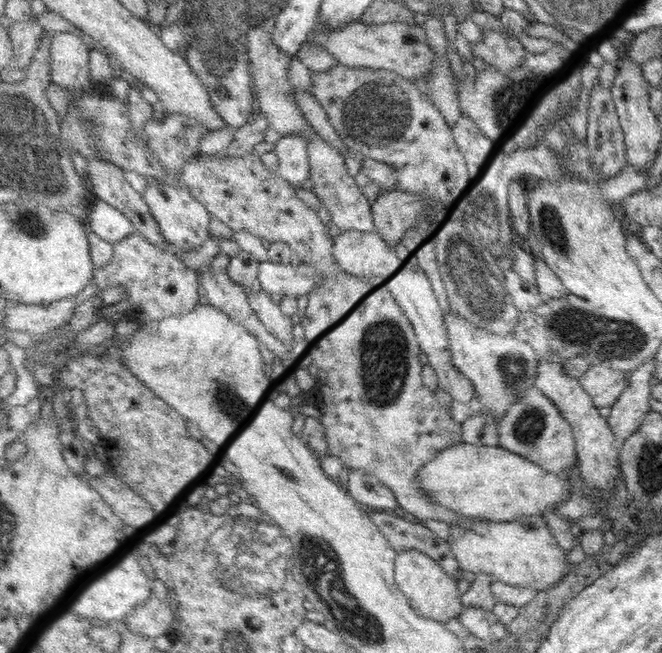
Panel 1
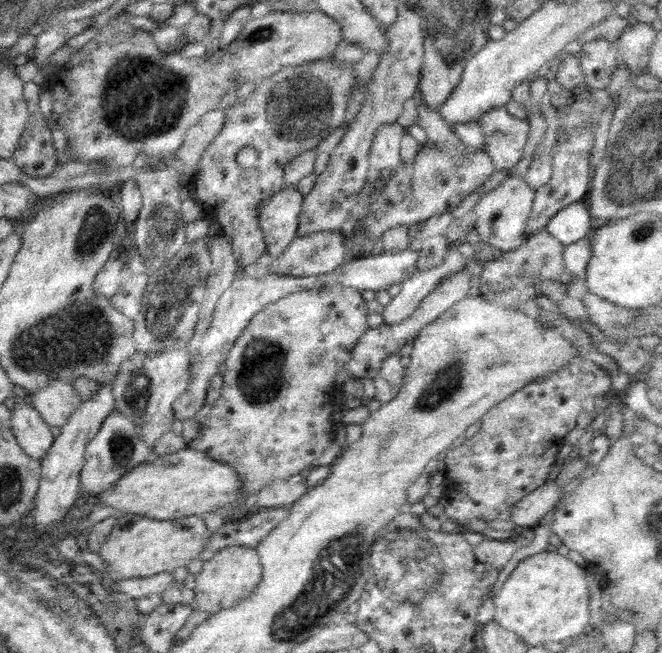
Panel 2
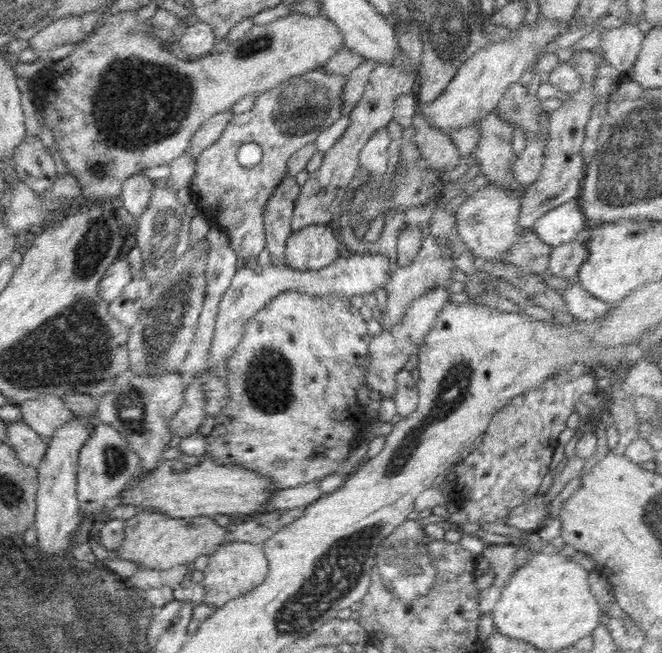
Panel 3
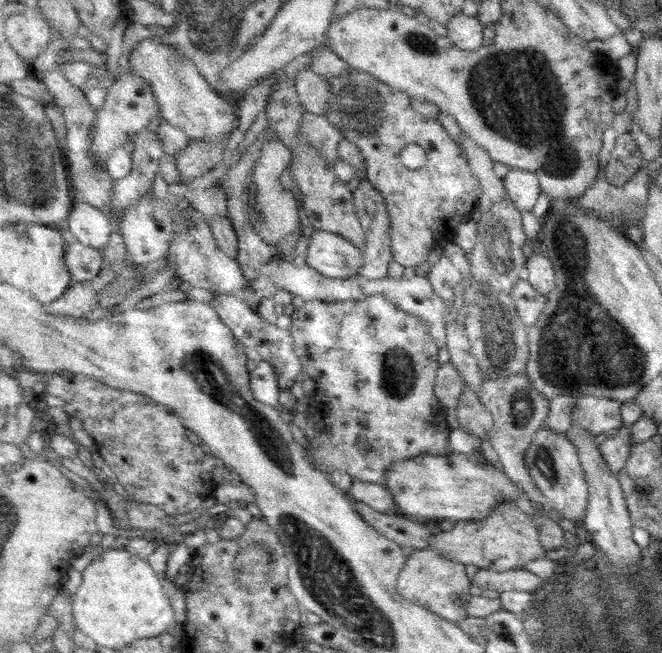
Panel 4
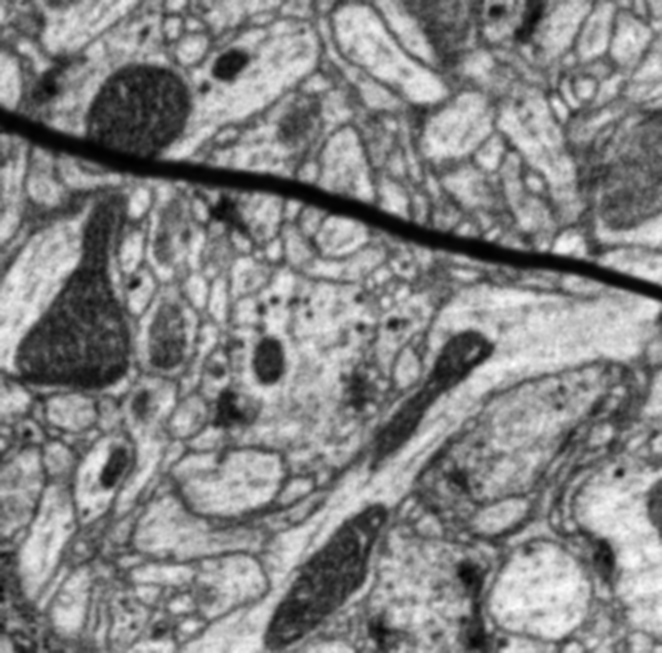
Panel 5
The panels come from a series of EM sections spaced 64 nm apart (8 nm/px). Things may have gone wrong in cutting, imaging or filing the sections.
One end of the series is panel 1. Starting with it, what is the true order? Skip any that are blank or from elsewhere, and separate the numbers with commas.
1, 2, 3, 4, 5

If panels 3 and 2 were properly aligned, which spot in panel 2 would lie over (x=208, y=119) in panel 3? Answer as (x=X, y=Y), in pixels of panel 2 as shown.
(x=205, y=115)

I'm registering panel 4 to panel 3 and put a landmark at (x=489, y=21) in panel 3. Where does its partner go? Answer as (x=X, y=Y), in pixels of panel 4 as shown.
(x=166, y=18)

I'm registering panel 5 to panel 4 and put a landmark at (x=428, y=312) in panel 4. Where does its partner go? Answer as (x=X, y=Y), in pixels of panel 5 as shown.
(x=238, y=295)

